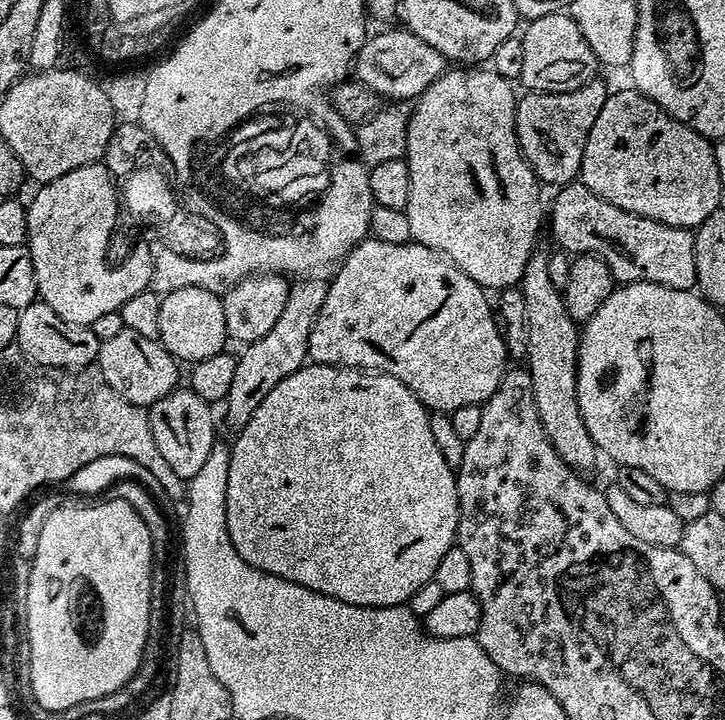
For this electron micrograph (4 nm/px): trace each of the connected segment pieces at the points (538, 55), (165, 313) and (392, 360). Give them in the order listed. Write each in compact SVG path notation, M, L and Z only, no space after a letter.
M567 11L551 12L537 20L528 20L526 26L528 29L520 36L522 74L519 83L525 84L529 93L569 92L581 88L597 75L596 56Z
M182 286L180 290L166 292L160 296L160 313L158 314L158 337L164 349L177 361L195 362L210 358L225 351L230 337L226 330L224 301L217 293L202 290L202 286Z
M365 238L361 240L360 244L354 245L348 255L339 262L336 270L336 277L328 284L326 302L322 302L322 310L318 310L318 318L314 318L314 326L310 330L308 360L311 363L334 364L341 368L383 372L386 376L398 378L423 402L424 407L432 412L451 414L462 406L480 406L495 394L500 385L500 379L503 378L506 371L506 363L504 364L506 341L497 317L494 315L493 305L490 300L484 297L487 296L485 289L481 288L478 282L474 282L474 278L462 274L462 270L455 268L439 252L430 250L421 244L415 242L399 244L398 242L384 242L373 238Z

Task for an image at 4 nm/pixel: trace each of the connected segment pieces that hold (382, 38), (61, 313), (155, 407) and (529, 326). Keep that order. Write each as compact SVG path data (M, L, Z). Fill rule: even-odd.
M403 27L392 28L389 32L380 32L377 36L369 35L354 61L354 76L365 84L377 97L389 96L392 100L415 101L440 75L446 71L446 61L434 46L426 46L422 38Z
M103 163L78 166L62 178L37 187L36 197L27 205L26 246L34 262L39 299L58 318L85 326L95 325L103 316L119 313L128 299L142 294L152 282L152 250L147 243L136 244L121 264L108 264L108 243L116 228L118 188Z
M178 386L170 394L147 405L150 430L154 434L154 442L158 442L158 450L162 450L162 458L166 458L166 462L174 466L174 474L186 482L198 474L202 462L206 462L210 450L218 442L216 424L212 421L212 408L209 401L198 398L198 394L194 394L188 386Z
M539 250L533 251L528 257L528 265L525 266L518 287L524 303L523 359L532 383L532 397L540 425L562 462L581 474L587 473L587 468L596 464L598 449L582 422L576 398L580 346L577 321L570 318L561 289L548 273L548 260Z

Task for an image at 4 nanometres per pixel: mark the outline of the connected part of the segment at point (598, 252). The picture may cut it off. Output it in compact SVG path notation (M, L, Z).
M575 179L565 184L552 200L552 213L547 213L546 224L552 227L552 240L560 248L571 254L591 254L597 256L610 270L613 281L620 284L634 282L654 282L662 286L670 286L674 290L692 290L696 282L696 238L689 229L678 226L666 226L654 218L642 218L638 214L630 214L626 210L618 210L618 206L610 206L598 194Z

